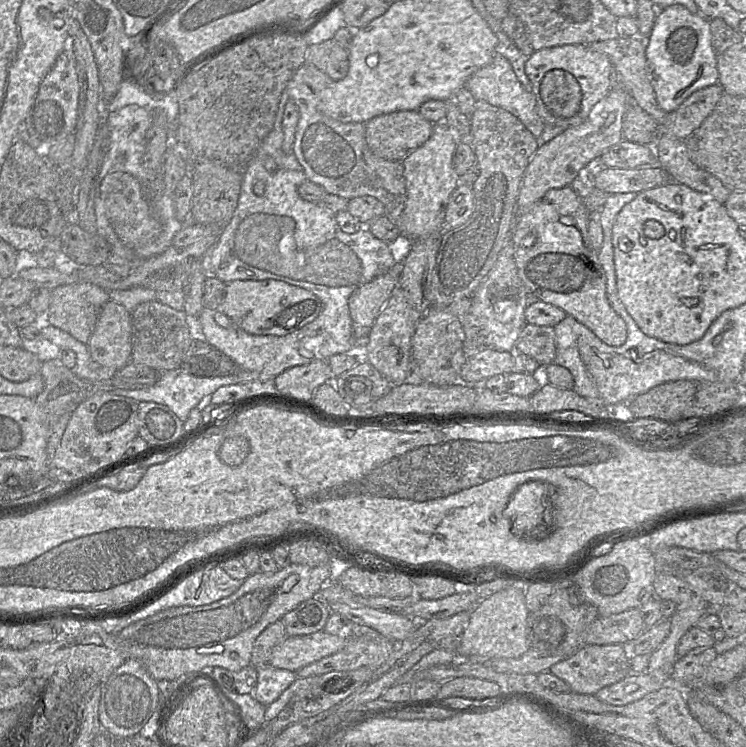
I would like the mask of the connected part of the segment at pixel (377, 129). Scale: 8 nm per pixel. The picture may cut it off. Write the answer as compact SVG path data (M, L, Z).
M401 110L365 122L365 139L377 157L403 161L429 139L433 126L419 111Z

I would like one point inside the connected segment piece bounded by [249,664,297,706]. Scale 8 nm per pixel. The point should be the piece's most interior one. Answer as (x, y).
(271, 682)

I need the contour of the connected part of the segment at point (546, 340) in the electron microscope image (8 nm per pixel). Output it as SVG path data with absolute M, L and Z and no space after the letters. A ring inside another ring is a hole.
M527 323L516 343L515 353L522 353L535 359L541 366L555 361L555 329Z

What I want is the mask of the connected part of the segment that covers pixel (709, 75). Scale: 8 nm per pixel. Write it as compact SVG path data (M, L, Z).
M676 4L657 11L655 23L646 41L646 57L652 73L657 103L666 113L674 112L692 93L718 83L717 53L712 46L709 20L701 13L693 14Z

